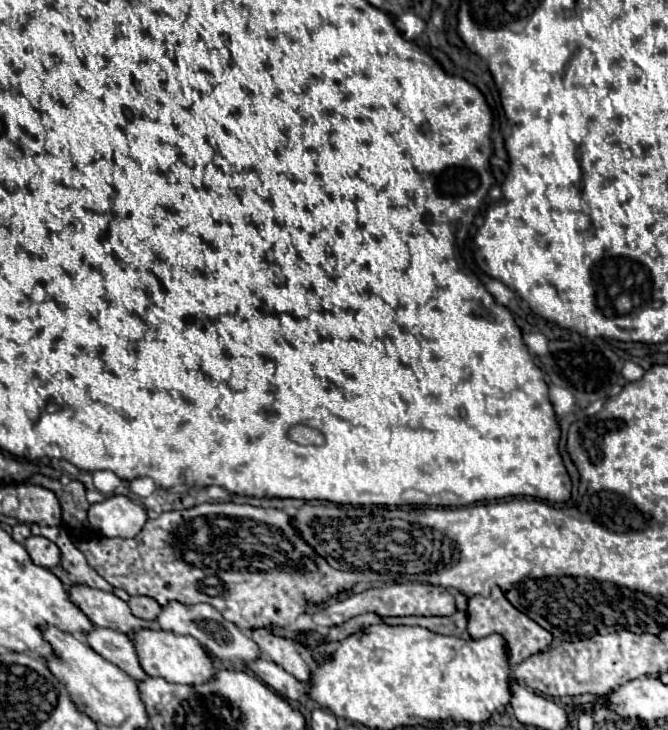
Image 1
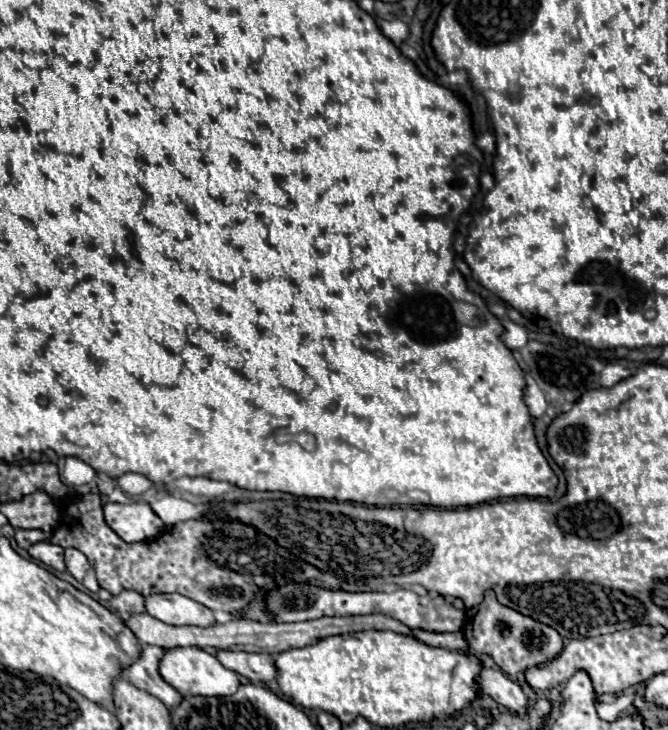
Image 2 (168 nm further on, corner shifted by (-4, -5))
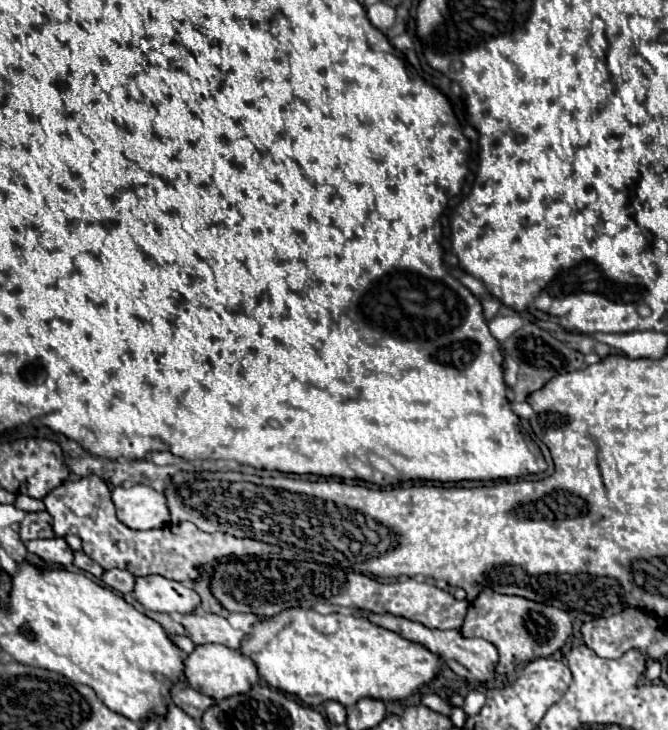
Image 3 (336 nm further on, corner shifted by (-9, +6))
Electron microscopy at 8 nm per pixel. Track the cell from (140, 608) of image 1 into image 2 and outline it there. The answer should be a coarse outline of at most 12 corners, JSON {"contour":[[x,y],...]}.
{"contour":[[136,591],[112,597],[118,613],[144,613],[144,597]]}

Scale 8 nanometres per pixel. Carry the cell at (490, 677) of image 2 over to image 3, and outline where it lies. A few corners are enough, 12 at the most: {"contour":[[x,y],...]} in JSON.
{"contour":[[369,614],[383,626],[439,656],[457,676],[489,682],[497,650],[459,630]]}

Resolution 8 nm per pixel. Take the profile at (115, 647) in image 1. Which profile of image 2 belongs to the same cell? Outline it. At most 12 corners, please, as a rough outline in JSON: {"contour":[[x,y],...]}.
{"contour":[[144,645],[120,675],[172,709],[182,695],[158,673],[162,647]]}

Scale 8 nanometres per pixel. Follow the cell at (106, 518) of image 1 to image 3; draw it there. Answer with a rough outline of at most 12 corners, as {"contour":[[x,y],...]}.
{"contour":[[115,486],[117,518],[133,530],[169,524],[165,496]]}

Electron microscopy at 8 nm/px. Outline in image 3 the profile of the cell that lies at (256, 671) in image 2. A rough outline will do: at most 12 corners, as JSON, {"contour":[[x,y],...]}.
{"contour":[[189,612],[181,624],[195,644],[239,650],[245,632],[223,616]]}

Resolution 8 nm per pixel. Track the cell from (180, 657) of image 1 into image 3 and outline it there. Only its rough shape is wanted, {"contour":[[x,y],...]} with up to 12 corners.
{"contour":[[221,644],[185,660],[187,684],[213,700],[259,682],[253,660]]}

